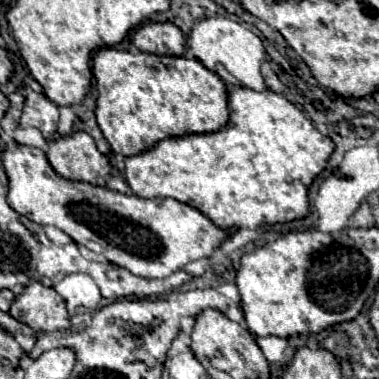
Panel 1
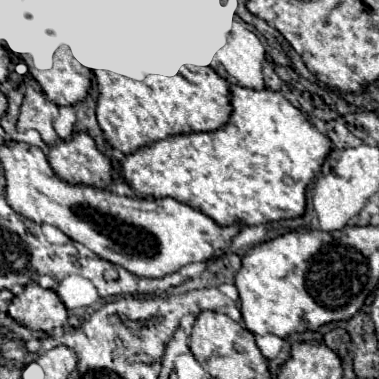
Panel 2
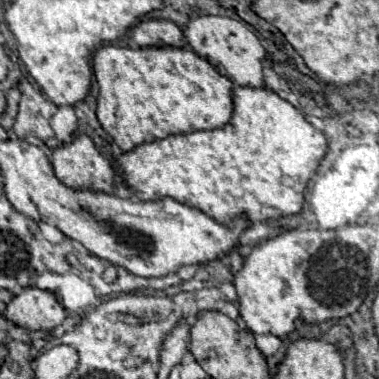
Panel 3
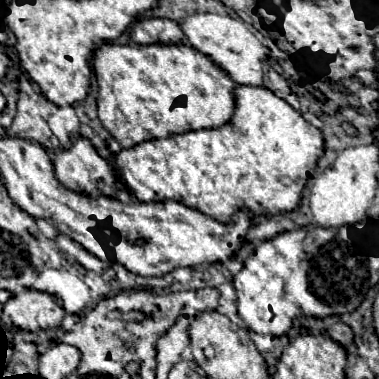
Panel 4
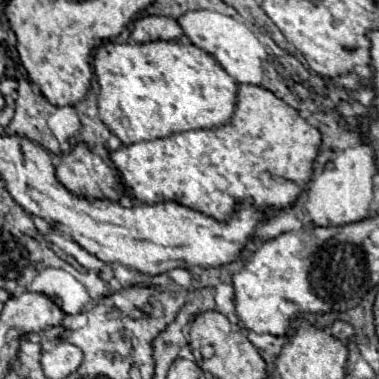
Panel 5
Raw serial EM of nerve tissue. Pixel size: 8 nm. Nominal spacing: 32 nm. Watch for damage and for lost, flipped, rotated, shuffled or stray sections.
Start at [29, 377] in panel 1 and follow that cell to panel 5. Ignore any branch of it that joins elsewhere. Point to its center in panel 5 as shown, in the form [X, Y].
[66, 358]

